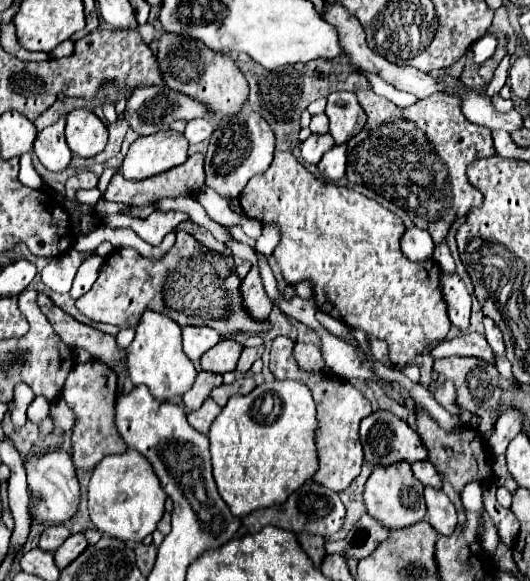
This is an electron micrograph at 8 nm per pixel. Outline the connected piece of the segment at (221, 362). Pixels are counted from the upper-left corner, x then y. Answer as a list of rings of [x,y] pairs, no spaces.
[[[223,338],[221,342],[217,342],[217,346],[207,350],[207,354],[203,354],[201,368],[207,372],[217,372],[217,374],[233,372],[241,356],[241,350],[243,346],[237,340]]]

